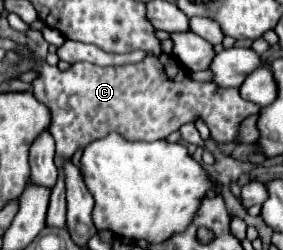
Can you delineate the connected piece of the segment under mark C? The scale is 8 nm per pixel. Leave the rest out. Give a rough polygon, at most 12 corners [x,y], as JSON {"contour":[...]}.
{"contour":[[174,56],[34,60],[60,168],[112,132],[160,140],[204,118],[232,144],[258,106]]}

